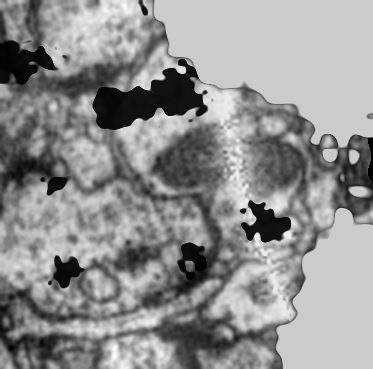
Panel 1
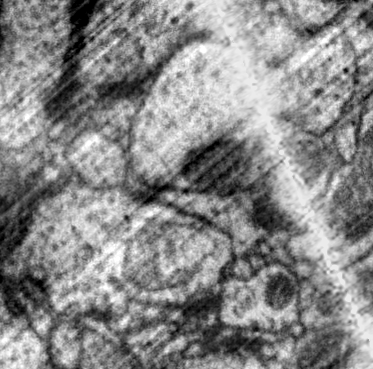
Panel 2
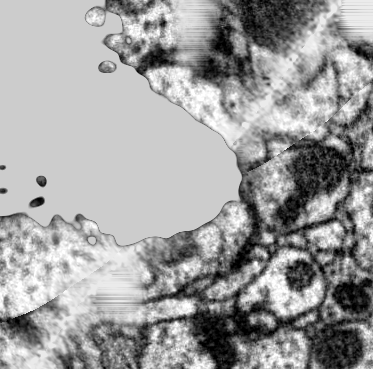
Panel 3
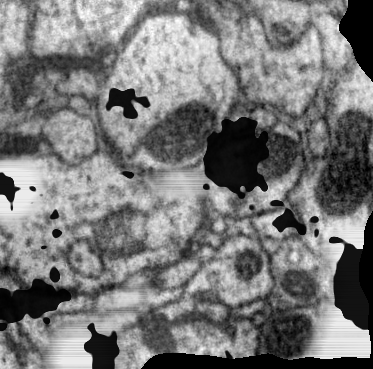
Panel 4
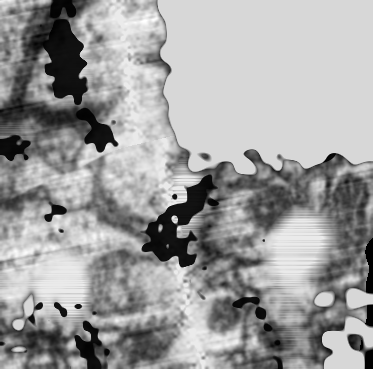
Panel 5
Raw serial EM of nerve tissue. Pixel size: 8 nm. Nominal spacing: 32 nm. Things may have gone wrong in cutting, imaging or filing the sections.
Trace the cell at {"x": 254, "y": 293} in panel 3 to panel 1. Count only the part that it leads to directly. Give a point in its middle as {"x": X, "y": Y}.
{"x": 256, "y": 297}

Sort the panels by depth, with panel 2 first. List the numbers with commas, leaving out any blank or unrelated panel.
2, 5, 4, 3, 1

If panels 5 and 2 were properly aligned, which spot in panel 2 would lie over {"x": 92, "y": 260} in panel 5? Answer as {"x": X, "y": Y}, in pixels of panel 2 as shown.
{"x": 134, "y": 234}

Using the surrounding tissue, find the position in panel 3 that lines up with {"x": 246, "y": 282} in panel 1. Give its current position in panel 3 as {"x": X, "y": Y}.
{"x": 283, "y": 267}

